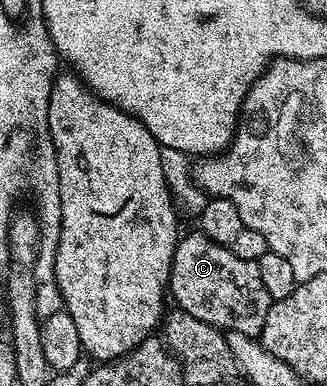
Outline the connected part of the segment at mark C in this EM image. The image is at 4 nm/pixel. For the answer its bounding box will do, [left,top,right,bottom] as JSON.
[168,229,272,337]

